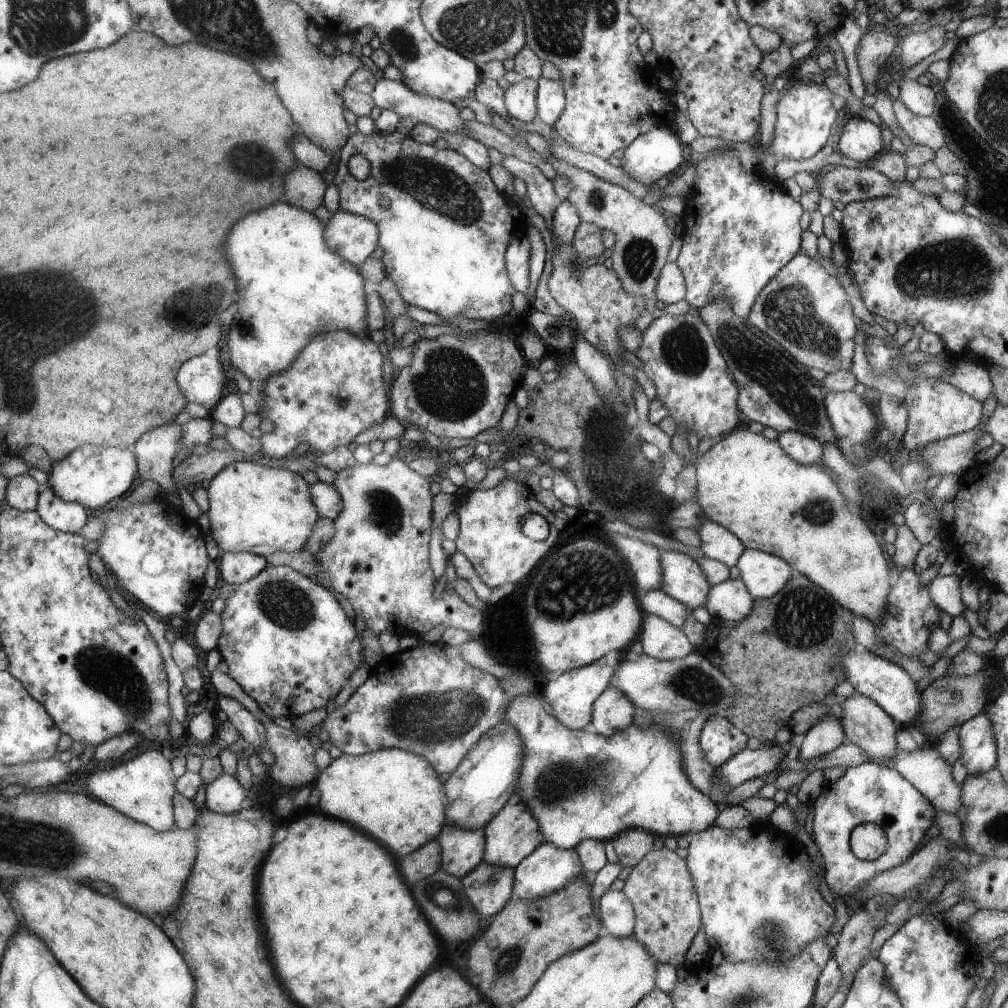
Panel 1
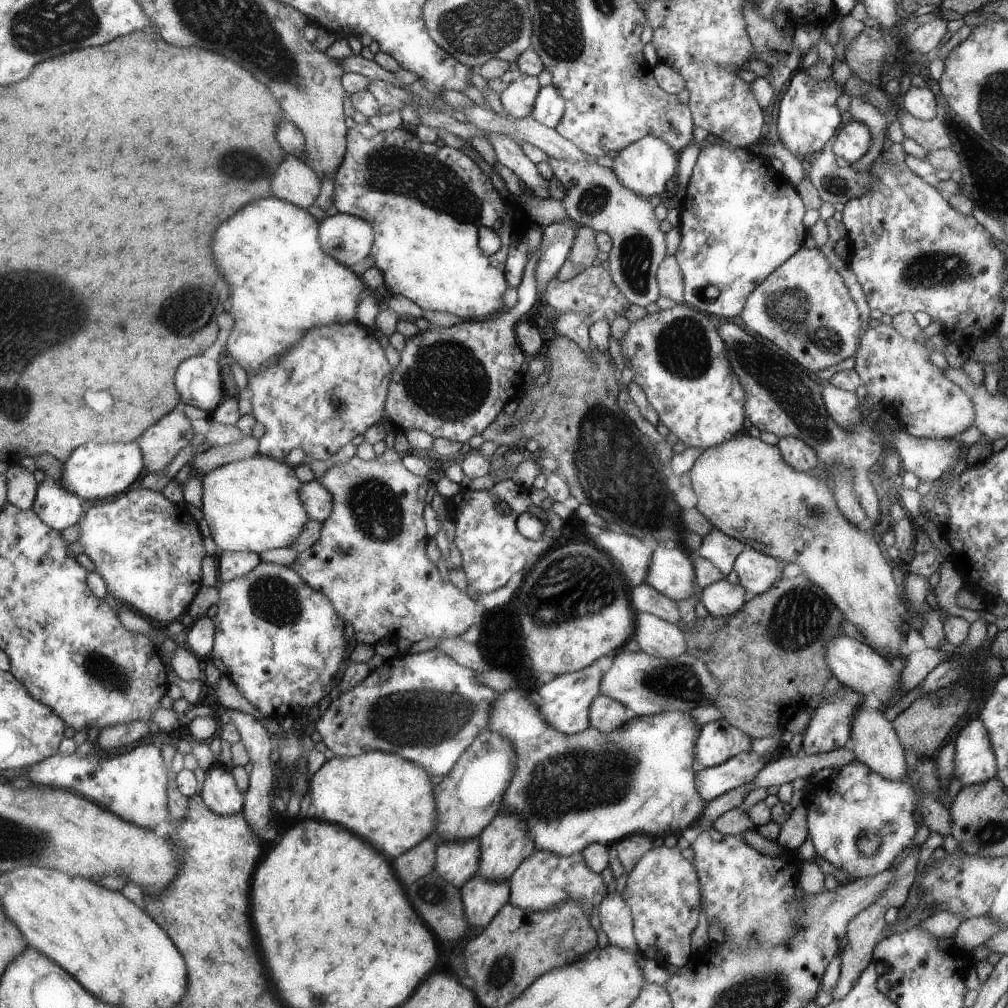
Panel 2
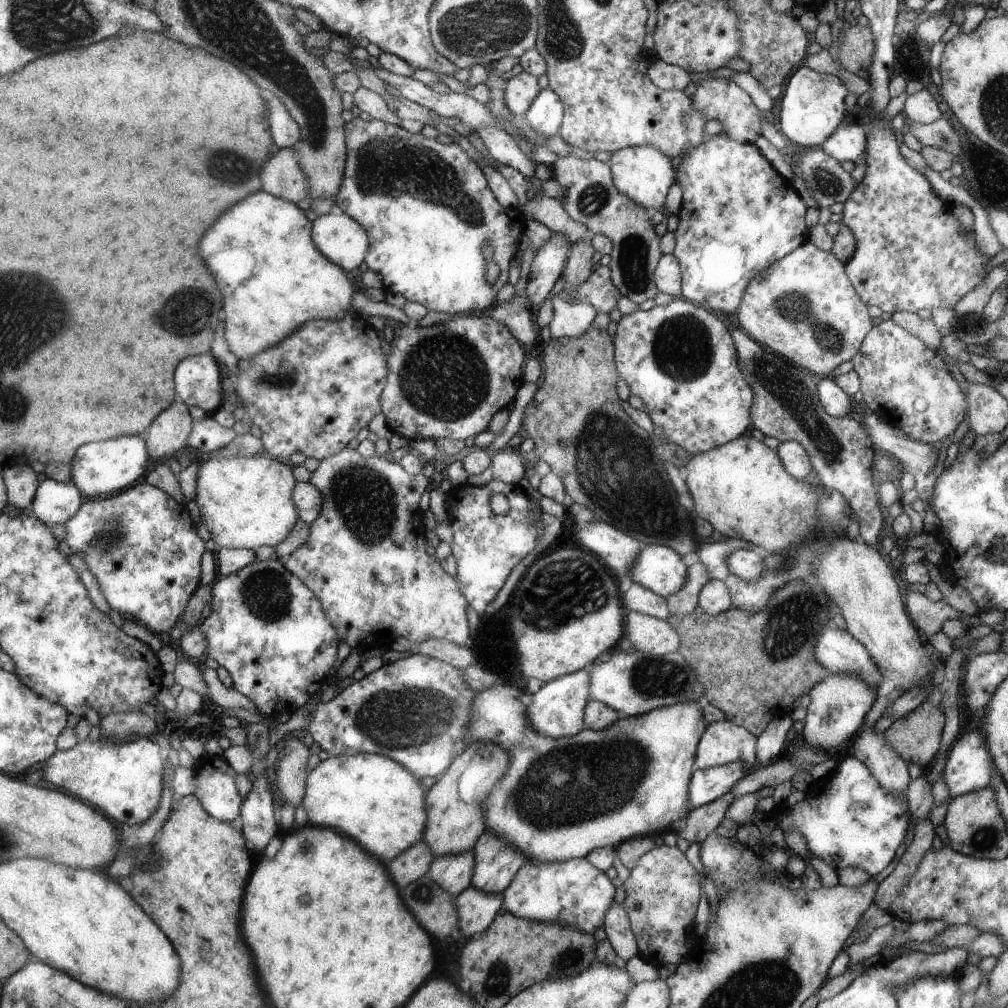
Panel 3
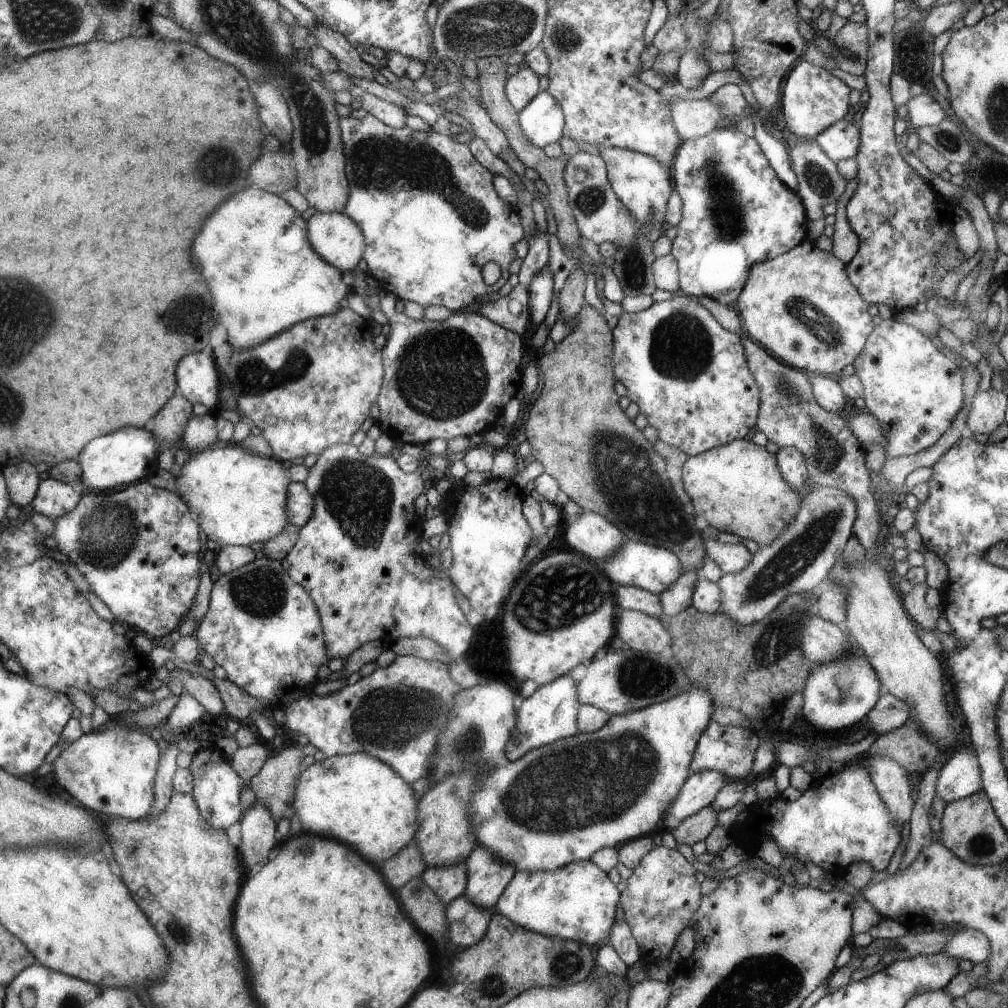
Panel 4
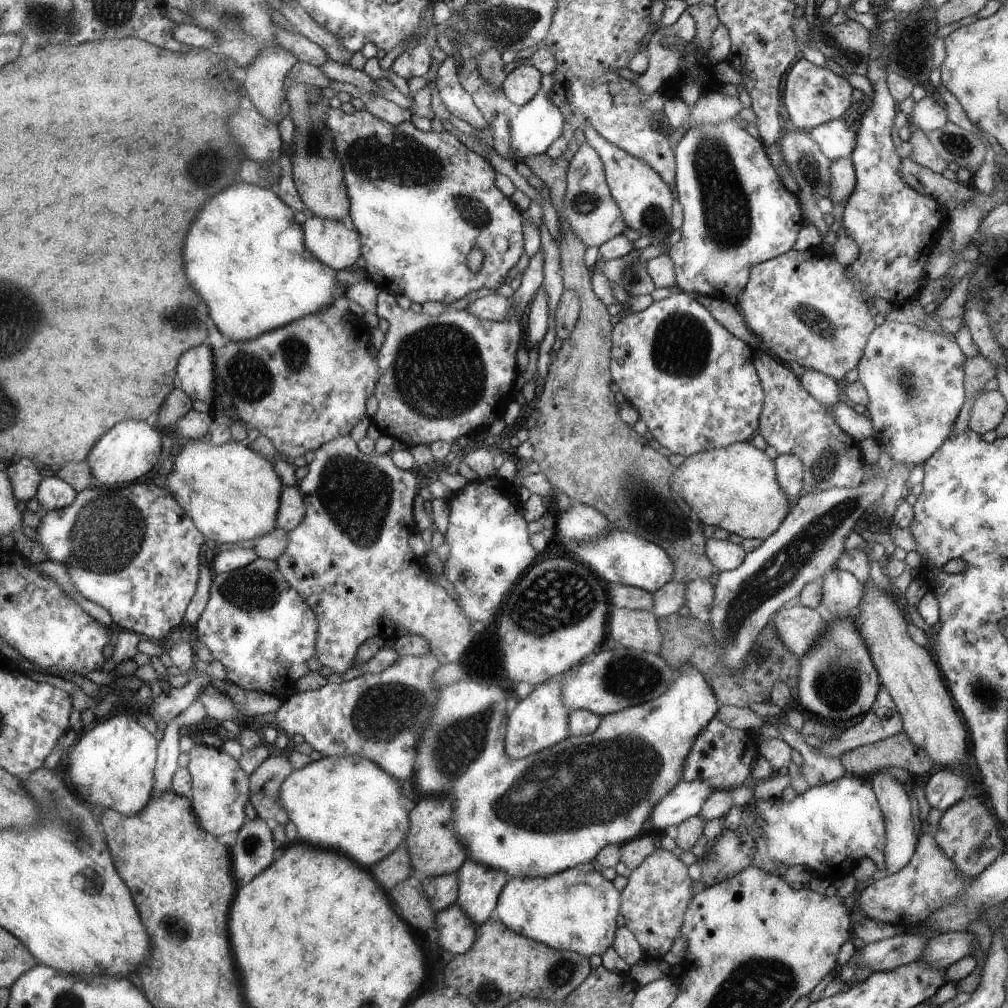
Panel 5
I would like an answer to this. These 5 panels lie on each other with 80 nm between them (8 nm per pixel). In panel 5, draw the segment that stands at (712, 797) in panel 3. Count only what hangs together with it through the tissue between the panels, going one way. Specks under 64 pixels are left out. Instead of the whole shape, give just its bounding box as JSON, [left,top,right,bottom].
[648,779,715,832]

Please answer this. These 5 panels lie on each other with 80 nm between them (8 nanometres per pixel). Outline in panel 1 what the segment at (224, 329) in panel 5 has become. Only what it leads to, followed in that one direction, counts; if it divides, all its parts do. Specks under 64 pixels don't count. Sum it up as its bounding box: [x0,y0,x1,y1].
[227,202,369,386]

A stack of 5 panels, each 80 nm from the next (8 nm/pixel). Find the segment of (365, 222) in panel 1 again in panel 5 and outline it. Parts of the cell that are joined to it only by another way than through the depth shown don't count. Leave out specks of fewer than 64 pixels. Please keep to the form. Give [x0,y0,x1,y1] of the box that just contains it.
[303,215,362,270]

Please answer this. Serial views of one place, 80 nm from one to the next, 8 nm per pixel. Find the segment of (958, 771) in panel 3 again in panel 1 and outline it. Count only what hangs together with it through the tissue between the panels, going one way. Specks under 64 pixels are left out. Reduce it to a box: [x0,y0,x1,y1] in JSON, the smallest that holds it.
[959,712,996,775]

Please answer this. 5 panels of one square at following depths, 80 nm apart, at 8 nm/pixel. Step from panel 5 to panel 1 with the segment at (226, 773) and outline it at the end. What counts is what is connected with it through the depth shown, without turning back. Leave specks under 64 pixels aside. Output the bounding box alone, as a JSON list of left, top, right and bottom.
[205,773,248,815]

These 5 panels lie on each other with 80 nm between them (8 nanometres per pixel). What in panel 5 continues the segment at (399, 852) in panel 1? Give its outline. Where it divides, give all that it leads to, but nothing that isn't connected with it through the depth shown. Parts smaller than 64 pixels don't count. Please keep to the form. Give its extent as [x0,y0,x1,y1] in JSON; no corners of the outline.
[280,756,411,869]

